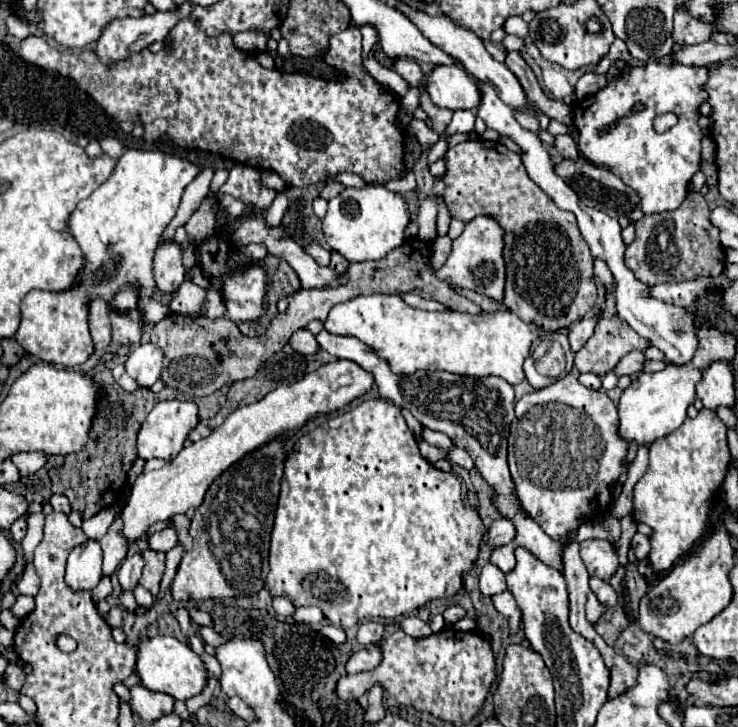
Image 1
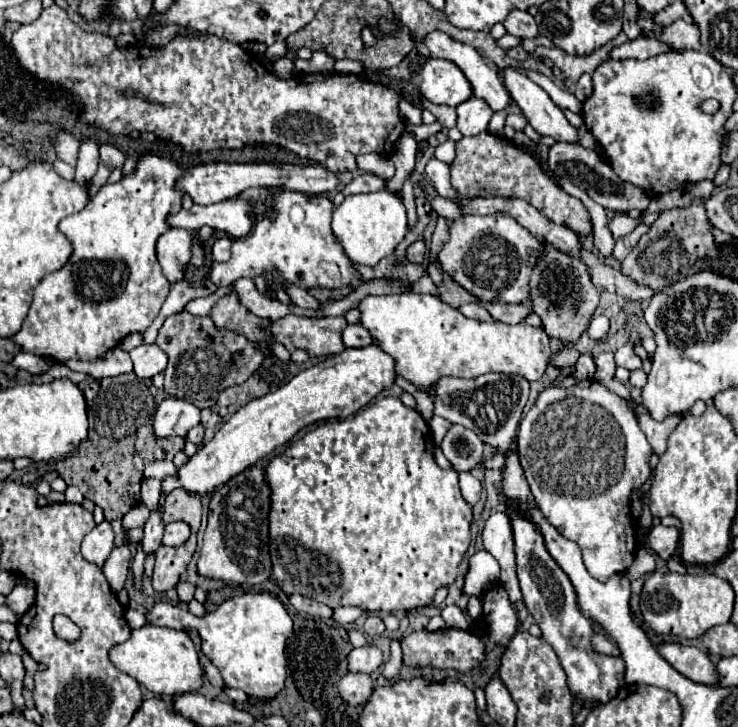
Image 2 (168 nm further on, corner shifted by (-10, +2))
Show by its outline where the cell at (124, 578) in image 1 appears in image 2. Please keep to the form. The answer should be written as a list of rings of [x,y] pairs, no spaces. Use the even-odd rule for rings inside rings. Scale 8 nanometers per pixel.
[[[158,506],[156,510],[150,510],[150,518],[144,524],[144,552],[156,552],[156,548],[160,548],[162,544],[162,534],[164,534],[164,522],[162,522],[162,506]]]

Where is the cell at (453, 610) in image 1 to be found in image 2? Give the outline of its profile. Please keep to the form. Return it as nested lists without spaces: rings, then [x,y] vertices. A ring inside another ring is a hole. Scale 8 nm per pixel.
[[[454,604],[444,606],[444,610],[442,610],[442,618],[444,618],[444,622],[446,622],[448,628],[468,630],[468,622],[466,622],[466,618],[464,618],[464,612],[462,612],[458,606],[454,606]]]

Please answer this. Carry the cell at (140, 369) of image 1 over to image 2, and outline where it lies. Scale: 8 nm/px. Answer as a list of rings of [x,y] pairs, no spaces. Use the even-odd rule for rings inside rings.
[[[142,344],[132,348],[130,358],[134,362],[134,374],[140,378],[152,378],[166,368],[166,356],[160,352],[160,348],[156,348],[156,344]]]

